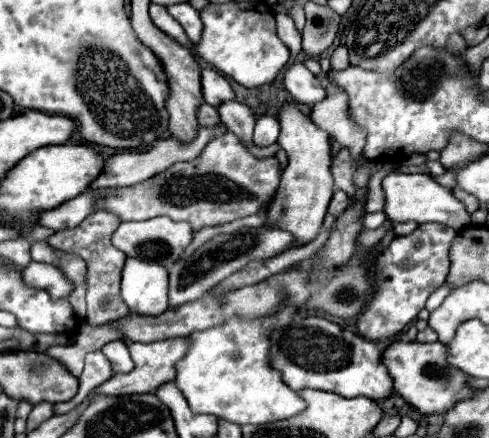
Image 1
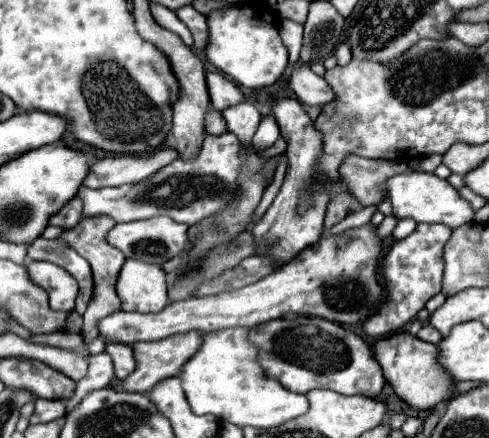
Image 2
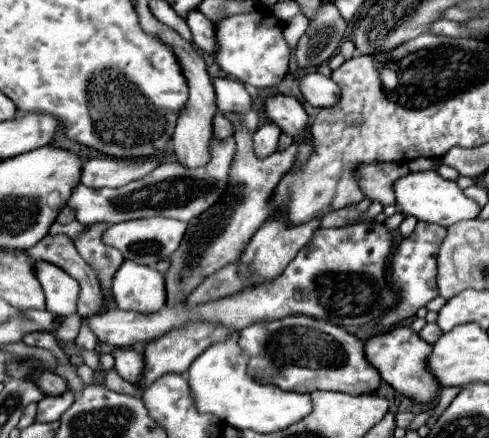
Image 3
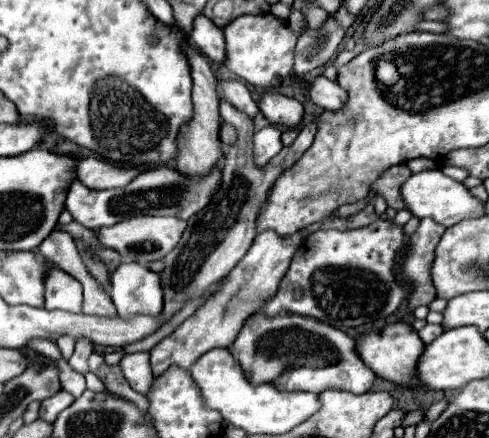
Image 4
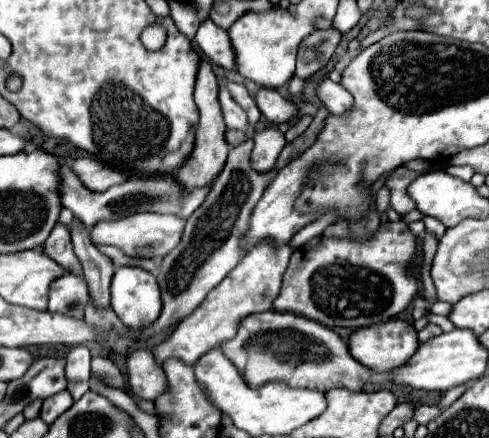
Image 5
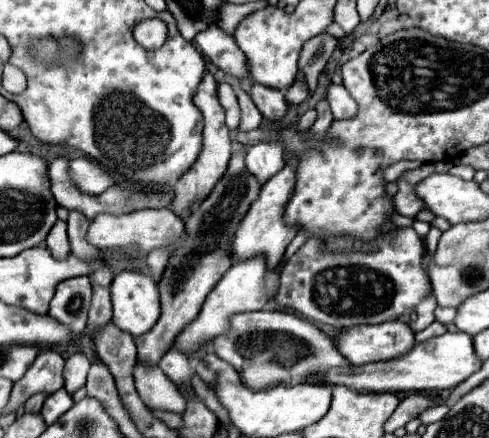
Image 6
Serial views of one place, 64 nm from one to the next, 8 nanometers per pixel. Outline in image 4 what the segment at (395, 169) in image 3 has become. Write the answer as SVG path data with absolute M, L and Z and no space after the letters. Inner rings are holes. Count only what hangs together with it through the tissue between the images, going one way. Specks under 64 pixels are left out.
M396 164L392 168L386 168L376 182L370 186L370 190L378 196L384 196L386 204L394 210L404 208L404 202L400 200L400 184L410 176L410 168L406 164Z

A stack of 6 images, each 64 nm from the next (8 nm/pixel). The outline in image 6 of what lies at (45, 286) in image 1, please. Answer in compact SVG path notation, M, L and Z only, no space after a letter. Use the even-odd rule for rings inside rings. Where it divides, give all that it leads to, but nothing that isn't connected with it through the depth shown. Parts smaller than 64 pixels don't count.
M88 276L62 280L56 286L48 314L60 320L62 324L68 324L76 334L82 334L86 330L90 298L92 298L92 286Z

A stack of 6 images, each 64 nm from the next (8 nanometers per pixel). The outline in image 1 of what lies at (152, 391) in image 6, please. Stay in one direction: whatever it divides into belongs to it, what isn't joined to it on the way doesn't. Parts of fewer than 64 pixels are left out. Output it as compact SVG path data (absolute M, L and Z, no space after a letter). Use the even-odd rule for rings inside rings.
M114 340L114 342L104 344L102 352L104 352L104 356L110 360L114 372L130 372L130 370L134 368L134 362L132 362L132 358L130 358L128 346L126 346L122 340Z

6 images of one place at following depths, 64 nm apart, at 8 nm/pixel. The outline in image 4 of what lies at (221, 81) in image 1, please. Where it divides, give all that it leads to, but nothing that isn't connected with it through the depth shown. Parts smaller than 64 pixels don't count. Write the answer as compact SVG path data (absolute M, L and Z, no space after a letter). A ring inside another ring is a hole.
M222 80L220 82L220 98L224 102L232 104L234 108L240 108L250 118L254 118L256 112L258 112L258 106L252 100L248 88L242 82L238 82L238 80Z

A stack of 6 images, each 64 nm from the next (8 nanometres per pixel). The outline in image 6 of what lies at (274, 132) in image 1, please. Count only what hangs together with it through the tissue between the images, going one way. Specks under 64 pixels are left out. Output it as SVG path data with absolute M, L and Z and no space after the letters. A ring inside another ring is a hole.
M262 140L254 146L250 146L250 150L246 154L246 166L258 178L258 182L264 184L284 166L282 154L284 154L282 142Z

